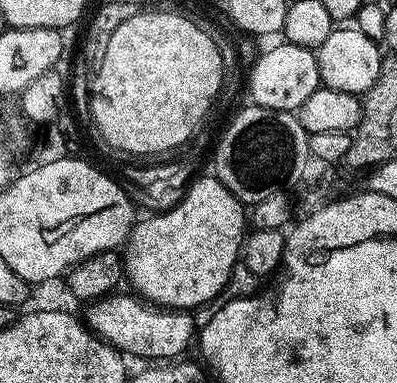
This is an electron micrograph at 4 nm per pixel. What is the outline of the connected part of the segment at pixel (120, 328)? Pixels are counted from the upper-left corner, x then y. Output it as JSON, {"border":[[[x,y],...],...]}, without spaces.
{"border":[[[131,293],[119,294],[109,294],[108,297],[102,297],[86,308],[86,324],[96,336],[130,358],[139,357],[153,363],[176,360],[186,354],[184,352],[197,335],[197,322],[195,323],[190,312],[169,310],[146,303]]]}

